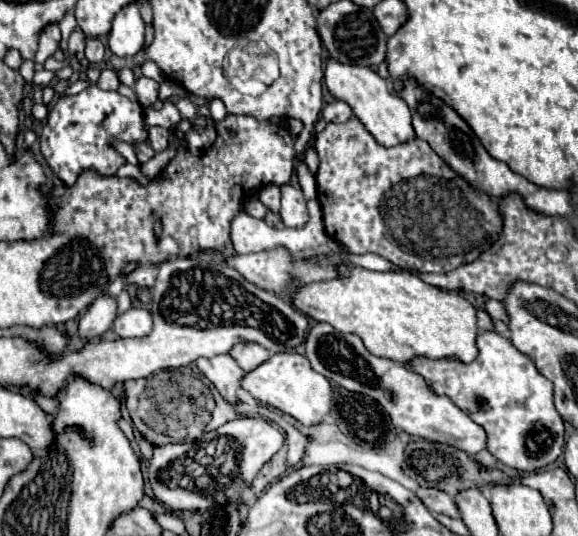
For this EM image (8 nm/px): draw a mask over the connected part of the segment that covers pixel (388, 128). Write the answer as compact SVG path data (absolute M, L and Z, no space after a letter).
M328 57L324 63L324 83L336 99L346 101L352 107L354 115L362 121L362 125L374 135L374 139L380 145L394 147L398 143L406 143L416 137L412 129L412 115L406 101L398 95L392 95L388 91L388 83L370 67L342 65L340 61L334 61L332 57Z

